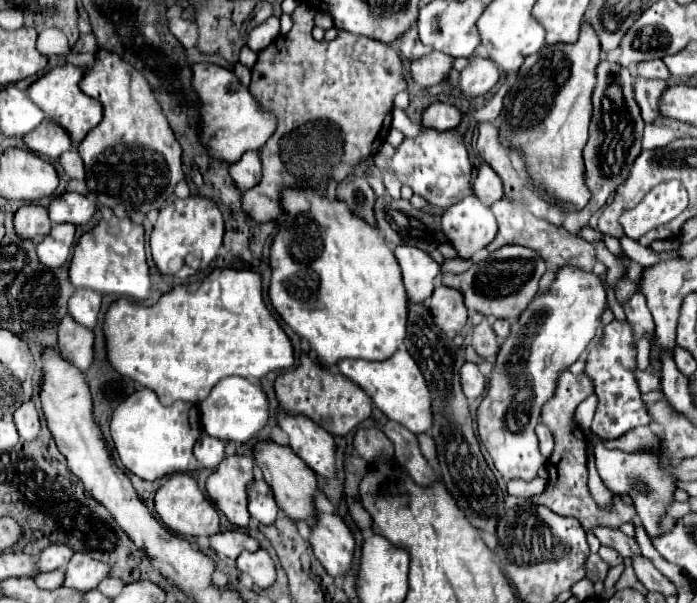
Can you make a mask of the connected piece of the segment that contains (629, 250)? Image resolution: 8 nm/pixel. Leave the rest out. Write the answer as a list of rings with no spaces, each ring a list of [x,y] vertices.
[[[622,236],[622,238],[620,238],[620,246],[622,246],[622,252],[624,252],[630,260],[634,260],[634,262],[638,262],[638,264],[642,264],[642,266],[654,266],[656,262],[670,260],[670,258],[678,258],[677,249],[672,250],[672,252],[654,252],[652,248],[642,246],[642,244],[638,244],[636,240],[632,240],[632,238],[628,238],[628,236]]]

